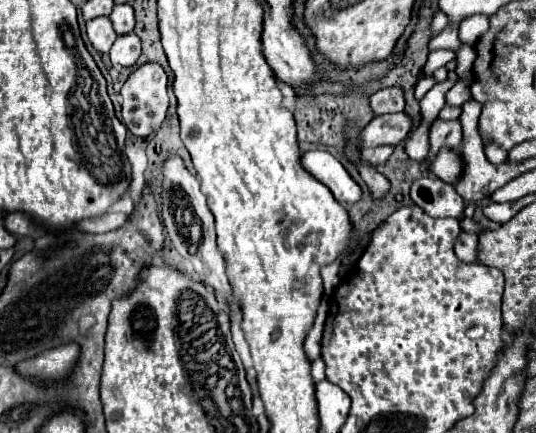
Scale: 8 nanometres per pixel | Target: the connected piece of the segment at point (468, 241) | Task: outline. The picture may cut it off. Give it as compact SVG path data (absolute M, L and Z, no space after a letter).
M463 231L455 243L455 255L463 263L479 263L479 239L477 239L477 235Z

